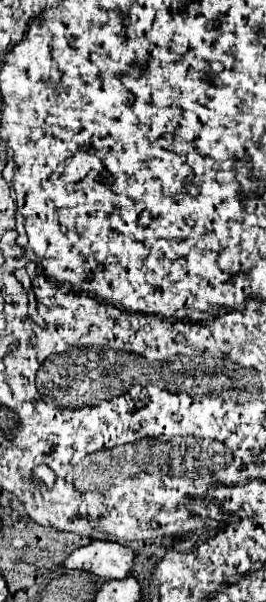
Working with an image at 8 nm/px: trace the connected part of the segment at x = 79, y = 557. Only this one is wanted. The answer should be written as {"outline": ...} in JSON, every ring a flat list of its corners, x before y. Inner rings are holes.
{"outline":[[94,540,88,546,74,550,60,566,70,570,86,570,102,580,126,578,132,568,134,552,116,542]]}

